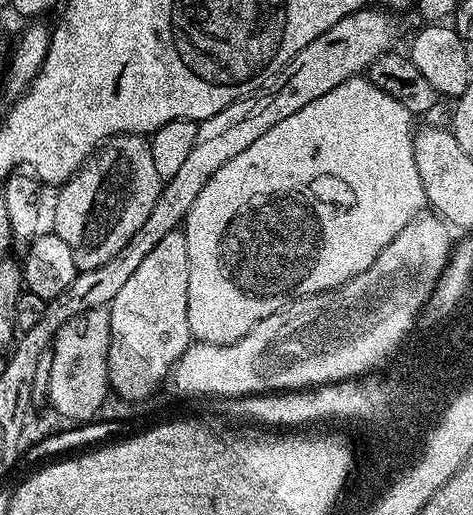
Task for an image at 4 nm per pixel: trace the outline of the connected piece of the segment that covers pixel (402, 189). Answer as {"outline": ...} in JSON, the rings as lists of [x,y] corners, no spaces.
{"outline":[[[356,77],[337,85],[337,89],[329,89],[325,97],[317,97],[317,101],[309,101],[305,109],[297,109],[293,117],[285,117],[285,121],[277,121],[269,133],[264,133],[249,145],[249,149],[241,149],[233,161],[225,161],[217,173],[197,193],[197,201],[193,201],[193,209],[189,209],[185,220],[185,234],[189,245],[189,329],[198,342],[212,343],[220,347],[226,343],[237,341],[257,325],[265,317],[277,313],[282,307],[296,299],[304,299],[306,295],[316,295],[322,291],[331,291],[345,281],[357,277],[357,273],[365,273],[373,261],[424,210],[423,186],[421,173],[417,173],[417,161],[413,157],[413,116],[389,93],[377,89],[370,78]]]}

